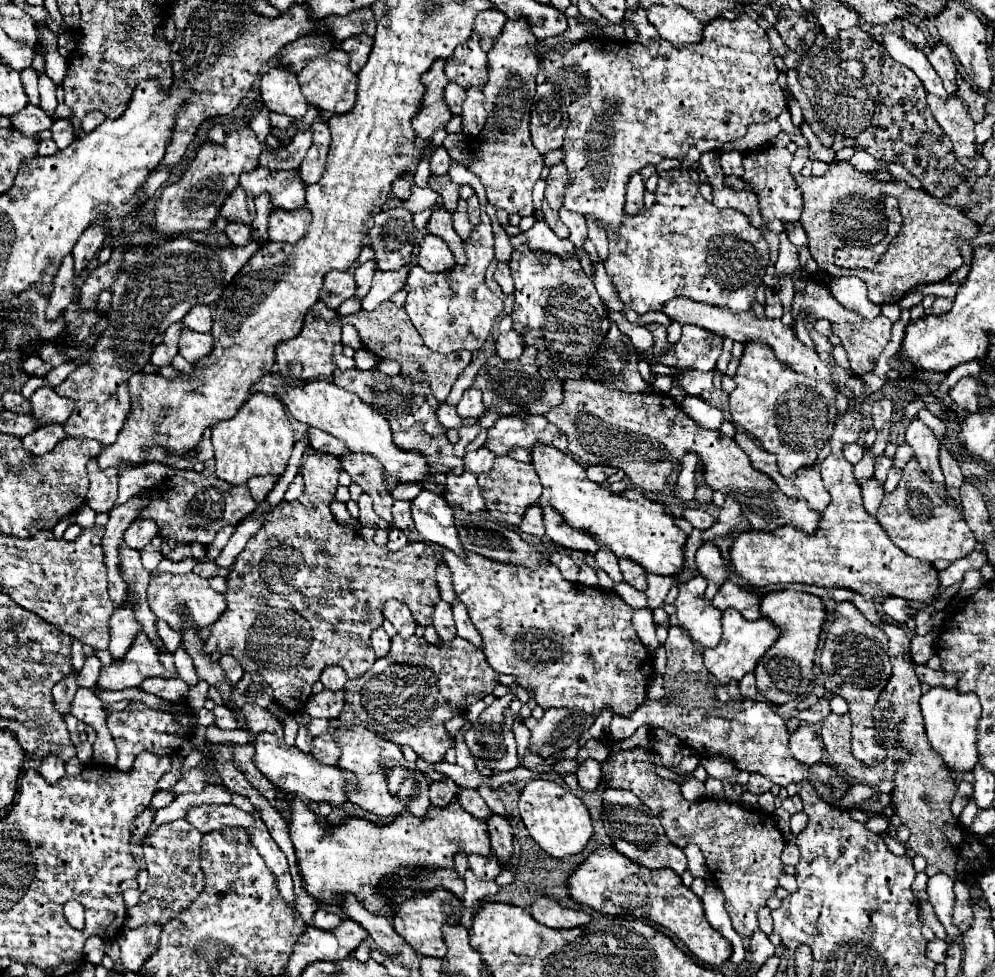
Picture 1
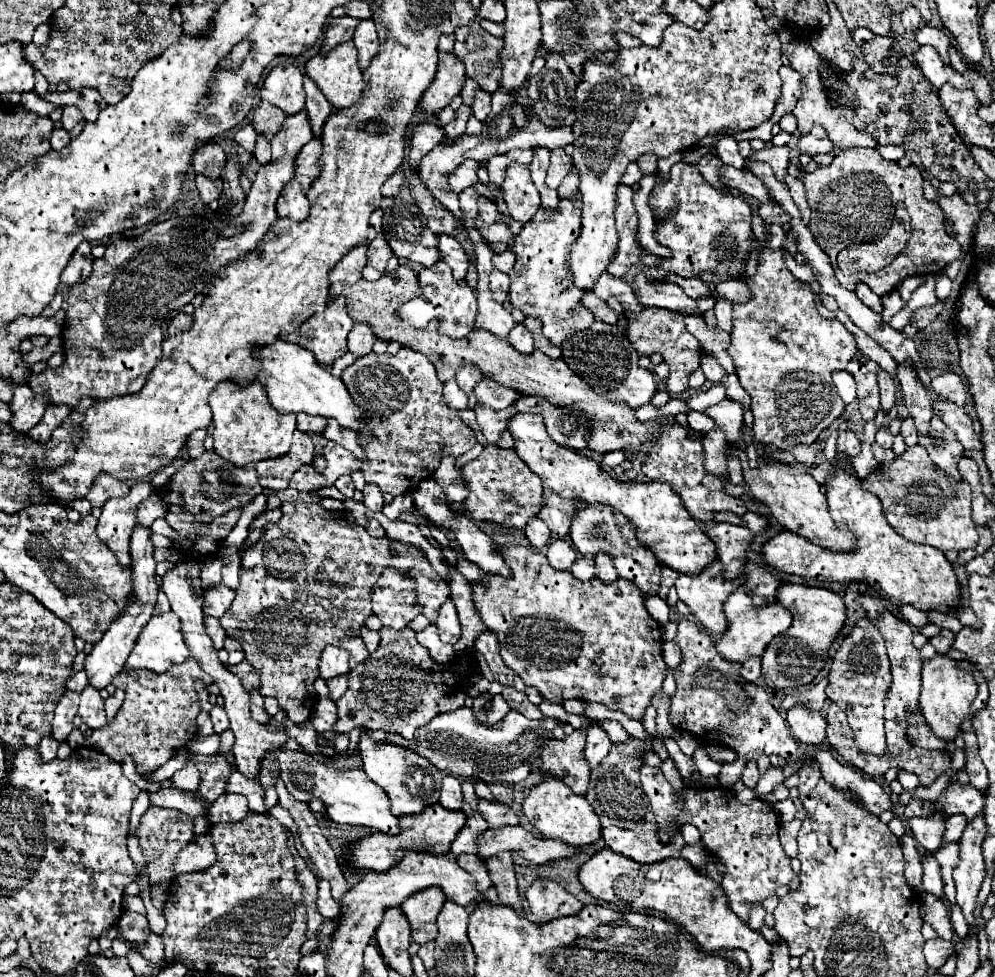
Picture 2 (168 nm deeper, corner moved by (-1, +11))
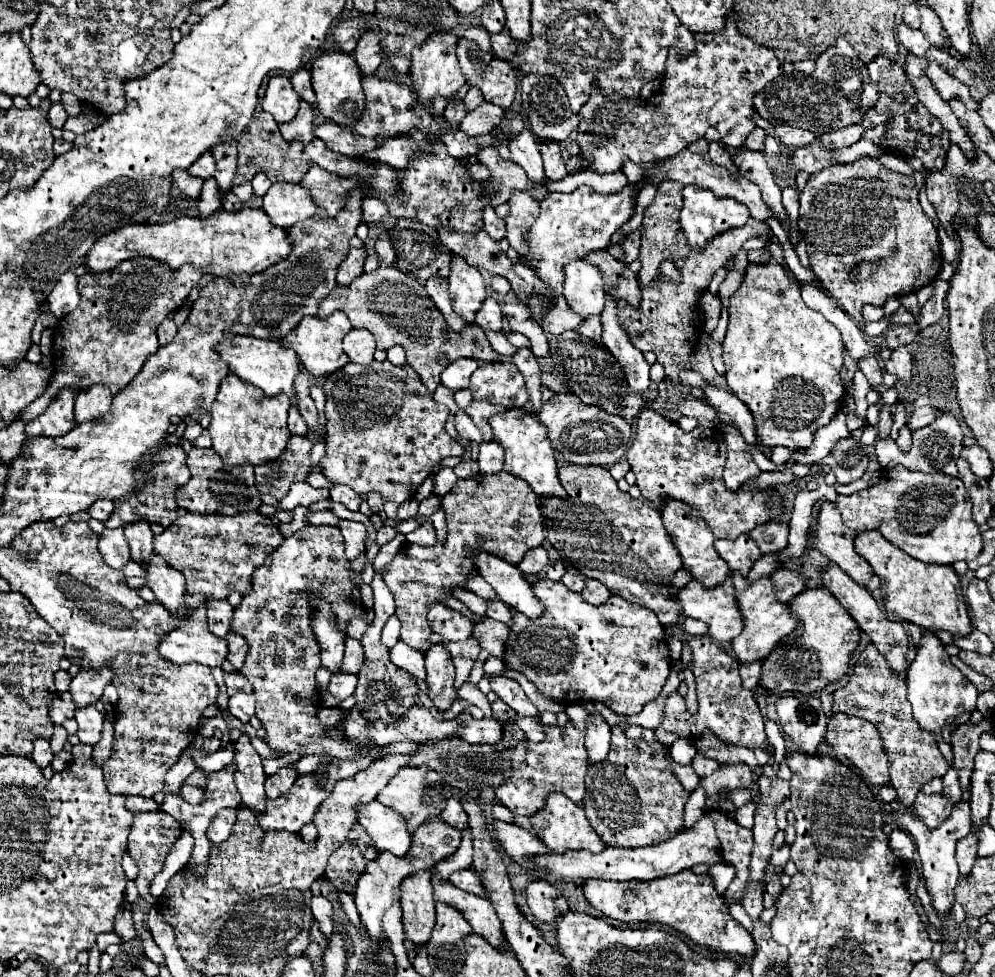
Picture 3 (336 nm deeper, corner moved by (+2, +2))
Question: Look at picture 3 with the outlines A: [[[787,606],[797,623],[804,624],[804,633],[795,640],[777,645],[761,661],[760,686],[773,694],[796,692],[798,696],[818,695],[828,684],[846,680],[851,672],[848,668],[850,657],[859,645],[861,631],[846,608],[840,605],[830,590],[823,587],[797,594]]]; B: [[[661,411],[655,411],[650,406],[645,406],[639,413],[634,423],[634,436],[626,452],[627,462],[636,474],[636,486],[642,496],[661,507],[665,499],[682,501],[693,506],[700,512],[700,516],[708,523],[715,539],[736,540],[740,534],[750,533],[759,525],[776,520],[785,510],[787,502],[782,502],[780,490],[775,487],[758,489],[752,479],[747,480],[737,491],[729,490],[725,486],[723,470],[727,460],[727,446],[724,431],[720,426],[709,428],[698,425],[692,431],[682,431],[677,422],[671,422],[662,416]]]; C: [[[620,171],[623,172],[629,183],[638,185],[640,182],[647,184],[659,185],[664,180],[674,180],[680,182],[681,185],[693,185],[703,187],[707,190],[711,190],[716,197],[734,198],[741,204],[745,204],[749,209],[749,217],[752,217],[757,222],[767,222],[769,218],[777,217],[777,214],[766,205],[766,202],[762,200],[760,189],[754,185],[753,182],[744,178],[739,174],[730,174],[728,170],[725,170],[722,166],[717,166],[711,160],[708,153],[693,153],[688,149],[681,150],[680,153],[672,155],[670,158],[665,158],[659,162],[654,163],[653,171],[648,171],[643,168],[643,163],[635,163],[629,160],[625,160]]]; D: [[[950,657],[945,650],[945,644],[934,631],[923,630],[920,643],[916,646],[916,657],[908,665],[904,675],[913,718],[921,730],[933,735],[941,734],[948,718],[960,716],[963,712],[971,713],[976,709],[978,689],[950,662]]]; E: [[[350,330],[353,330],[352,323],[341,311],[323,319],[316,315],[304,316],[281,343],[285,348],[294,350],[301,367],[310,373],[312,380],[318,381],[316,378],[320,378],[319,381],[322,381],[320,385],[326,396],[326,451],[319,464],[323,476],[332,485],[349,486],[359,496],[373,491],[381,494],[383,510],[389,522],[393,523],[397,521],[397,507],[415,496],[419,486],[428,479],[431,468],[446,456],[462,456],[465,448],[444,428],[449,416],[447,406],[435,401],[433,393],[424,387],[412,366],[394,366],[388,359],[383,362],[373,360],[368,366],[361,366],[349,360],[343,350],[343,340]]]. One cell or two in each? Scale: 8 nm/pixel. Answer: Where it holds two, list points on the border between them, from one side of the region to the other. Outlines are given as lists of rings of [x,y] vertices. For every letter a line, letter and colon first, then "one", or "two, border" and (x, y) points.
A: one
B: one
C: one
D: one
E: two, border (350, 361), (335, 370), (321, 380)

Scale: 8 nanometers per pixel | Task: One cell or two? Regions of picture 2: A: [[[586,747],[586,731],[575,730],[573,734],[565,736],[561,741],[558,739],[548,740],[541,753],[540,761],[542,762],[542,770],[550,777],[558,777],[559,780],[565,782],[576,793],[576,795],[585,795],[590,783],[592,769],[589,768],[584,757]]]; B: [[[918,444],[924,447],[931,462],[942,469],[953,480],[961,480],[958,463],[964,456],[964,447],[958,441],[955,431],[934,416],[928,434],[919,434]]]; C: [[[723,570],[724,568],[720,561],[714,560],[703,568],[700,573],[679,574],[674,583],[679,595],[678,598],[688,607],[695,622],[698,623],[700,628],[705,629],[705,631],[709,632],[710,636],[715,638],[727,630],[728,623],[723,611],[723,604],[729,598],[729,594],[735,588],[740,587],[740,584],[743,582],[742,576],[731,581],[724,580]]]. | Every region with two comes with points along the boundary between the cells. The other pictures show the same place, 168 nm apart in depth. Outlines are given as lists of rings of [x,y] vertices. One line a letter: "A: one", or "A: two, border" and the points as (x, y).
A: one
B: one
C: one

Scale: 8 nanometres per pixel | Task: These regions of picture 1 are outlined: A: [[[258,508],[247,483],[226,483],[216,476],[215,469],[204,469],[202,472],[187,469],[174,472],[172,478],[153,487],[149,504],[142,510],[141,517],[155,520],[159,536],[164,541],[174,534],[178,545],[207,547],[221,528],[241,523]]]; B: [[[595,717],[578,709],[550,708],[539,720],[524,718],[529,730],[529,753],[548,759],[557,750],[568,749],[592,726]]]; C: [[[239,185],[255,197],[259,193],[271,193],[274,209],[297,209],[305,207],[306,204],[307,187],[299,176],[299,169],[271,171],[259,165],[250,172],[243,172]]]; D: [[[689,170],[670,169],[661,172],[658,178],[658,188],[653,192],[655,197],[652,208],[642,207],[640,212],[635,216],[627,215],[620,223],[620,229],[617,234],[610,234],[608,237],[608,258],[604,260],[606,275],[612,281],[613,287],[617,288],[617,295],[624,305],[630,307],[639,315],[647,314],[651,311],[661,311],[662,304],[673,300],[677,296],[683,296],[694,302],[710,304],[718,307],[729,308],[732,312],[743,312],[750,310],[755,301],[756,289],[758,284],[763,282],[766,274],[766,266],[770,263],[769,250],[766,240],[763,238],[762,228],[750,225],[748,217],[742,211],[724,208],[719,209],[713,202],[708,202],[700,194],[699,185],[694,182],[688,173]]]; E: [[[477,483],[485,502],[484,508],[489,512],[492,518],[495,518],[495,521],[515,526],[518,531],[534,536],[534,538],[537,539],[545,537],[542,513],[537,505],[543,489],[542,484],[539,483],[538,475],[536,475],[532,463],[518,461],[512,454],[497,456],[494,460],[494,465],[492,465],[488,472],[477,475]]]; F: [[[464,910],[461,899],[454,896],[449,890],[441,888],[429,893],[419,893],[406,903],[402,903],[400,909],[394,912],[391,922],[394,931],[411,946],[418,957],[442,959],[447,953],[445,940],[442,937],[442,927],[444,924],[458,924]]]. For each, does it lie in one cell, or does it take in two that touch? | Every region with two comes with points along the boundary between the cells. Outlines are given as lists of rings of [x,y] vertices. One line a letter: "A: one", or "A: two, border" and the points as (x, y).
A: one
B: one
C: one
D: one
E: two, border (536, 505), (533, 505), (521, 517), (517, 529)
F: one

